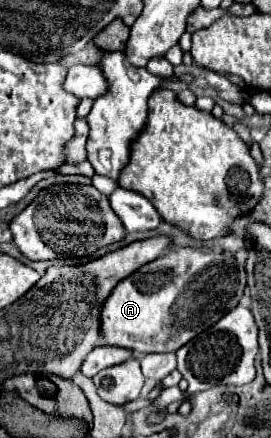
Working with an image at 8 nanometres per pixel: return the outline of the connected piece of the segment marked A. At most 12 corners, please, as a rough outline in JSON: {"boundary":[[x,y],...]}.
{"boundary":[[171,248],[111,290],[97,346],[177,352],[239,304],[231,254]]}

